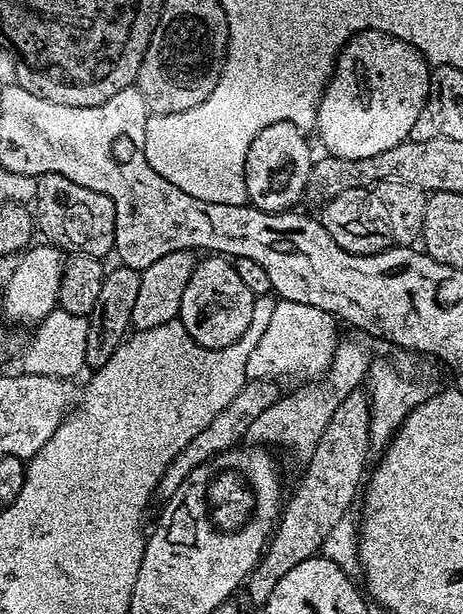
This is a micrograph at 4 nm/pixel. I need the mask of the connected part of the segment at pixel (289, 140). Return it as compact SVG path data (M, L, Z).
M276 122L267 125L253 141L244 162L244 184L247 185L248 202L263 212L292 210L302 202L315 162L305 133L293 122Z

